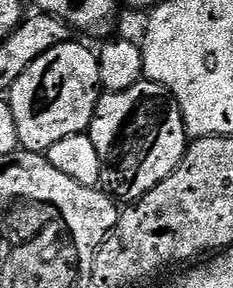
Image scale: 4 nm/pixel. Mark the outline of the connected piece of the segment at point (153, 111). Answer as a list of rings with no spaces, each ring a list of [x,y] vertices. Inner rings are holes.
[[[147,81],[130,85],[130,89],[101,94],[86,134],[94,141],[94,149],[98,149],[98,161],[102,161],[100,187],[124,205],[136,203],[143,195],[150,193],[154,185],[170,177],[170,173],[174,173],[174,169],[182,161],[184,150],[190,142],[178,101],[161,83]]]

